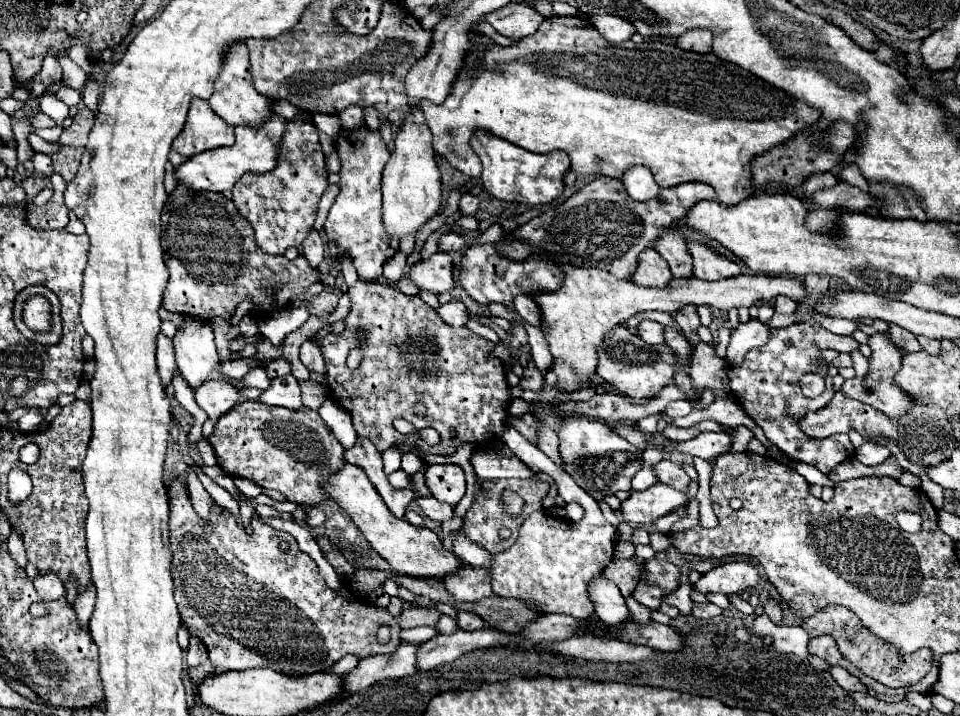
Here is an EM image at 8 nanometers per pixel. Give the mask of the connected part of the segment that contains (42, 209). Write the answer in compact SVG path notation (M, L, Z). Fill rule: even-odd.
M51 174L53 185L53 198L45 206L27 206L25 220L29 226L39 228L39 230L61 230L69 222L69 210L64 204L64 192L67 182L59 174Z

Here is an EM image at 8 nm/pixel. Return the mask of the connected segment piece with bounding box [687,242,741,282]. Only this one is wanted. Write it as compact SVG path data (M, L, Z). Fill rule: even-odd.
M687 242L687 248L693 256L693 274L701 280L715 282L741 274L741 268L735 262L727 260L725 256L719 256L701 242Z

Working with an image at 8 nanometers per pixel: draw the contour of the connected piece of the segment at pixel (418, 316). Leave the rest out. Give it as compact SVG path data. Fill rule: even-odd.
M349 254L341 258L341 272L345 276L347 292L351 298L351 310L345 318L345 330L335 336L327 334L321 342L321 352L325 358L327 366L327 392L331 400L341 406L351 418L353 426L359 434L359 438L371 438L371 442L377 446L379 452L385 452L395 444L415 444L423 448L429 454L443 454L451 456L461 444L479 444L485 446L487 442L501 442L503 430L507 428L509 420L509 406L511 406L511 386L507 384L507 370L499 358L487 360L489 352L495 348L495 344L487 338L477 336L469 328L453 328L443 318L427 306L419 296L407 296L387 284L371 284L357 280L357 272L353 270L353 260L349 260ZM365 328L369 338L365 344L359 344L355 338L355 330ZM359 344L363 352L363 360L359 368L351 370L345 360L349 352ZM423 402L425 404L425 414L419 416L415 414L415 404ZM397 418L403 418L415 426L415 430L421 428L435 428L441 434L439 446L427 446L417 432L413 434L399 434L393 426ZM457 430L457 438L451 438L449 432Z

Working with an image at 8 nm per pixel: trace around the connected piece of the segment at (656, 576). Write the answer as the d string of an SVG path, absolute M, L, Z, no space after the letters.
M653 558L653 560L649 560L647 570L649 570L649 574L647 574L649 582L659 584L663 588L663 594L669 594L679 586L679 568L675 564L671 564L667 560L659 562Z

